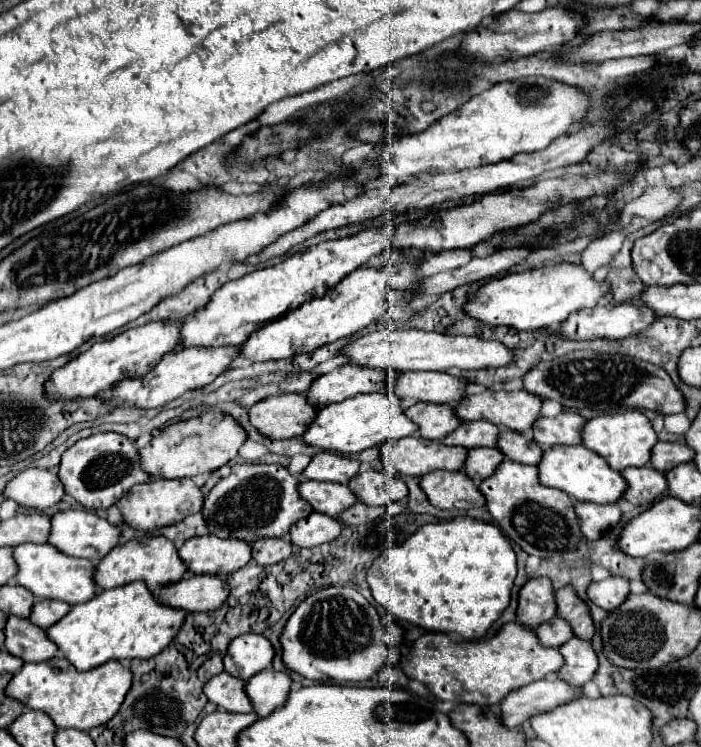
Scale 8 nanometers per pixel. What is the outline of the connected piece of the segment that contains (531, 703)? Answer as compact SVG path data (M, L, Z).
M558 676L542 678L530 682L528 686L522 686L520 690L514 690L512 694L508 694L508 698L502 700L500 704L502 722L514 728L528 722L532 716L550 712L580 696L582 696L580 686L570 686L566 680Z

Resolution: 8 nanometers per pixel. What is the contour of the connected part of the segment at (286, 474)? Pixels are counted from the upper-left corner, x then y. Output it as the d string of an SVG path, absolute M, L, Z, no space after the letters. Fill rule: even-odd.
M278 464L232 466L232 474L222 478L204 500L202 514L210 534L216 534L220 538L238 538L250 544L268 536L286 538L290 528L312 512L312 506L308 506L308 502L300 498L298 484L300 478L296 478L296 474ZM266 490L274 498L258 498Z

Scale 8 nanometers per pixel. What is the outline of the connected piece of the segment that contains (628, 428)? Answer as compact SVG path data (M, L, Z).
M624 410L616 414L596 416L584 426L584 446L600 454L614 470L624 470L628 466L648 466L652 458L652 448L658 436L650 420L640 410Z

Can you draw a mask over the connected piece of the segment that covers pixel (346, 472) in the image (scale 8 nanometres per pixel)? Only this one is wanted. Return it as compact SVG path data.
M322 450L318 452L312 462L302 472L308 480L322 480L322 482L342 482L346 484L356 472L360 470L360 462L336 452Z

